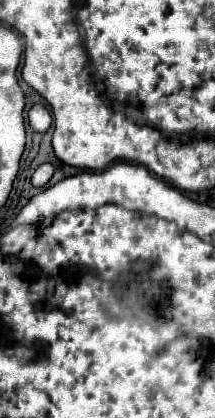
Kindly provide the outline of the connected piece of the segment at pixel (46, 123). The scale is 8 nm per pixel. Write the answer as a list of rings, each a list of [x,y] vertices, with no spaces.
[[[35,104],[29,112],[27,112],[27,118],[29,118],[29,126],[35,130],[35,132],[47,132],[53,118],[49,114],[49,110],[43,106],[43,104]]]

